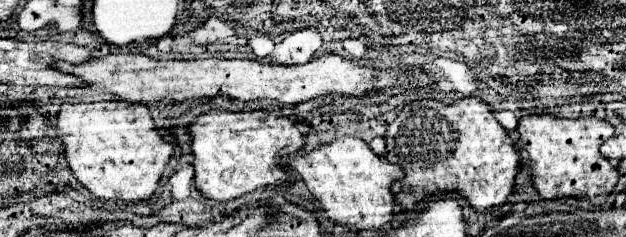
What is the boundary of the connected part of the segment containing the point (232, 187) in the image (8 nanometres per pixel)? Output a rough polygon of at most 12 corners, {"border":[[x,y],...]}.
{"border":[[209,112],[189,126],[195,186],[219,202],[293,182],[291,118]]}

